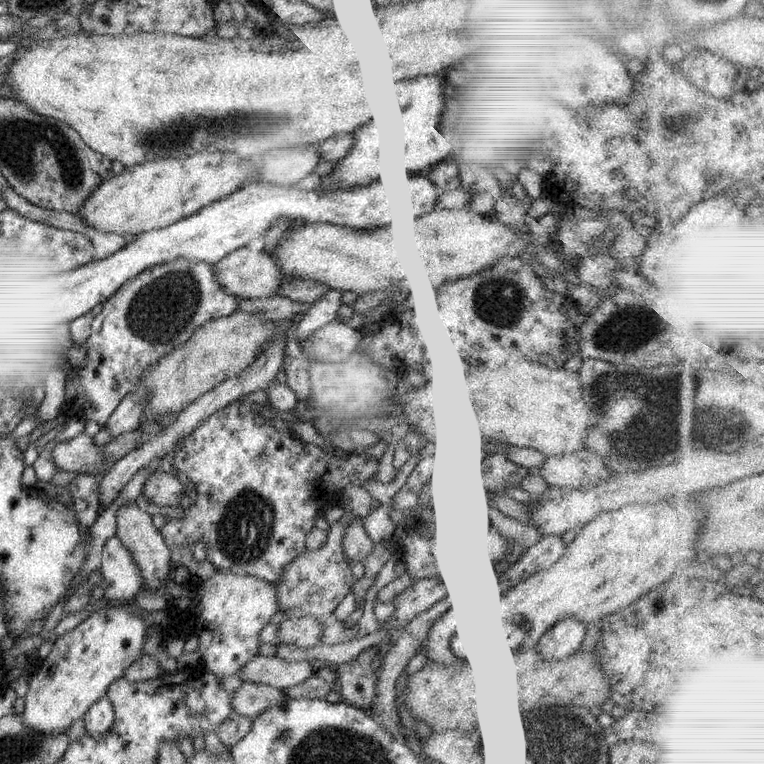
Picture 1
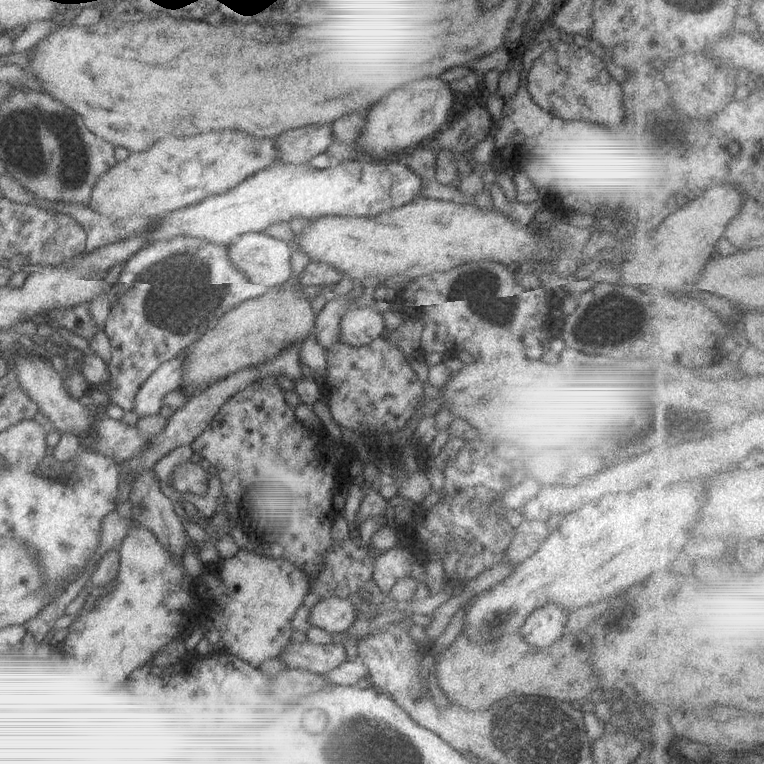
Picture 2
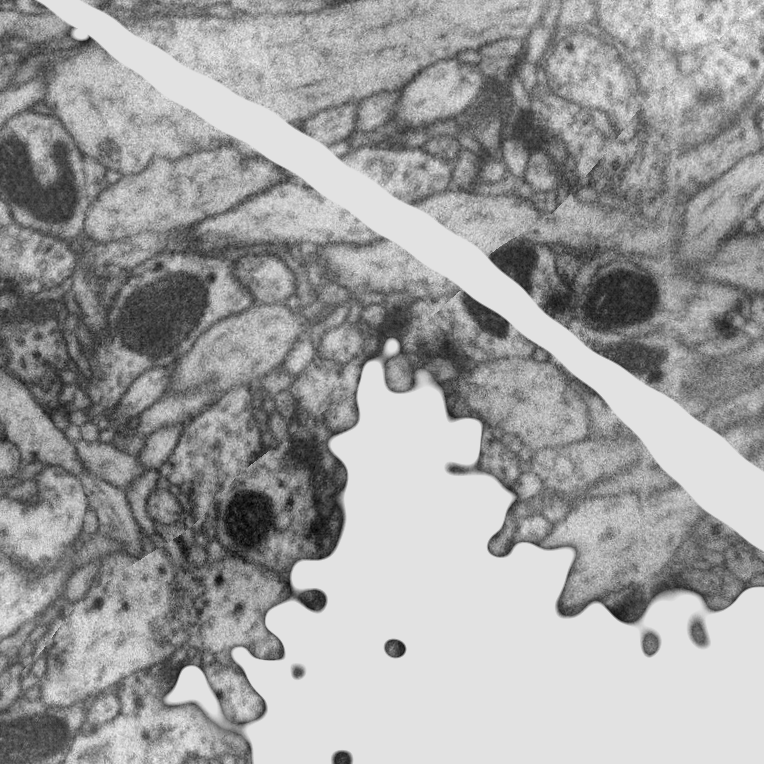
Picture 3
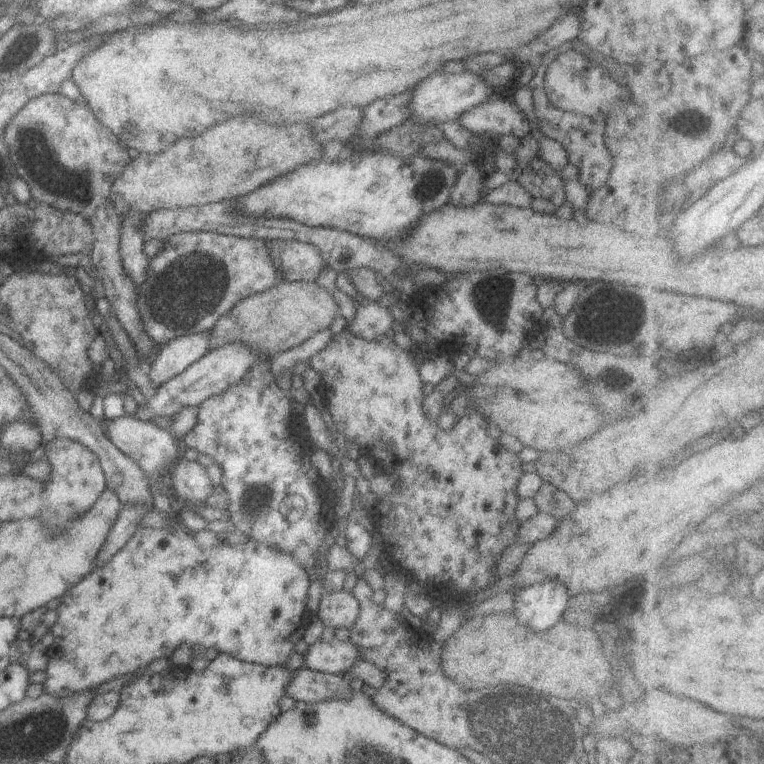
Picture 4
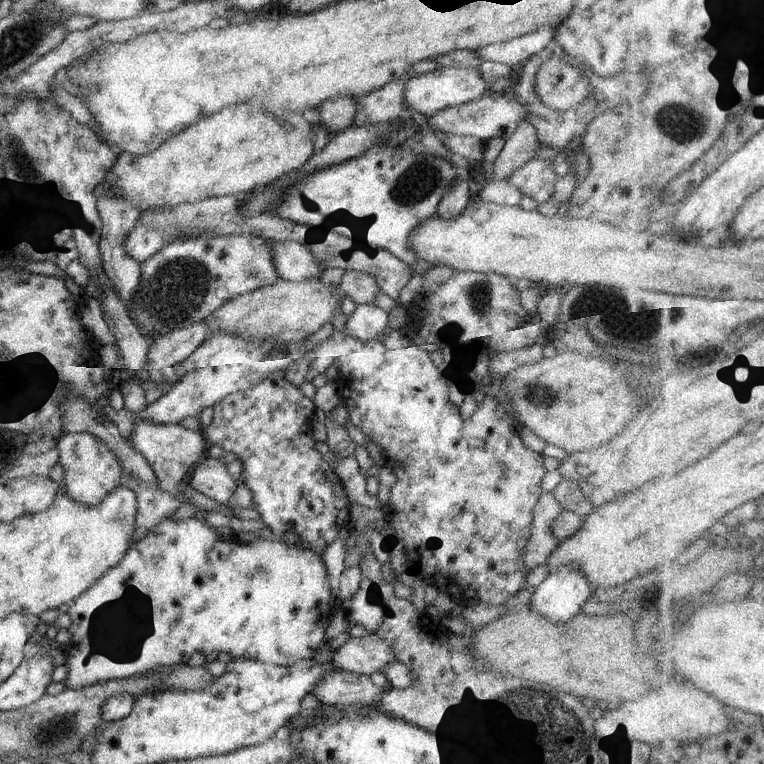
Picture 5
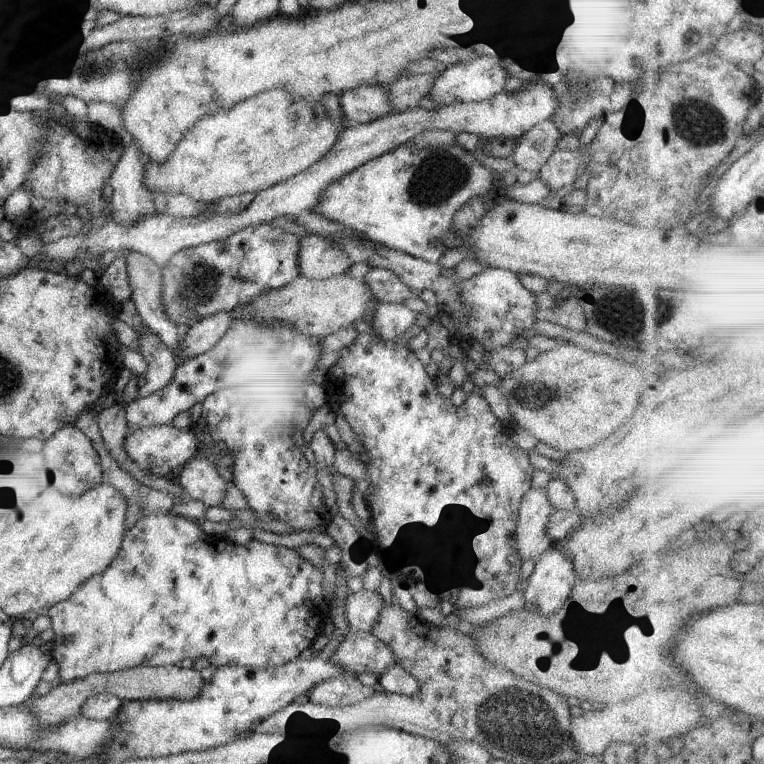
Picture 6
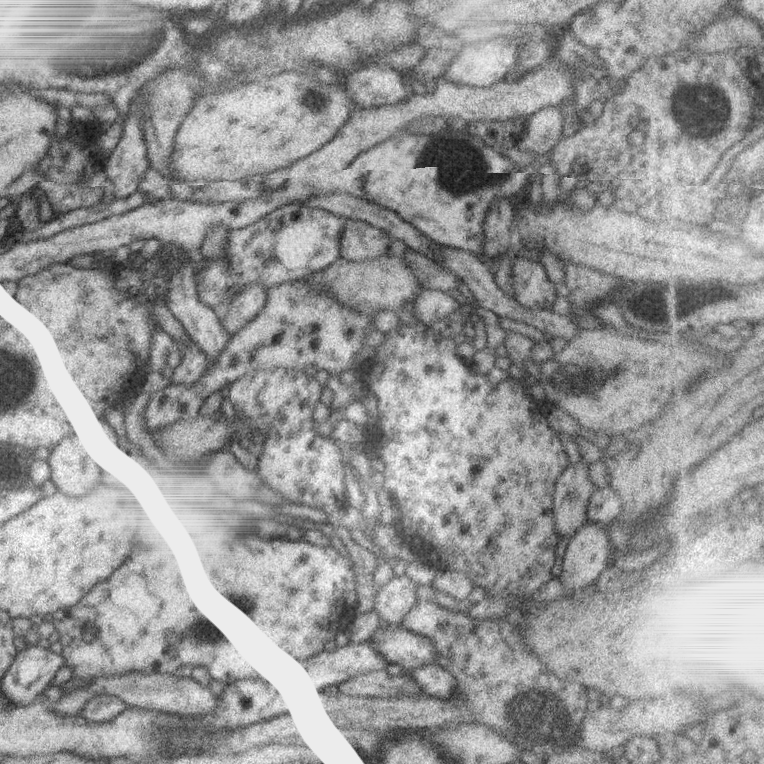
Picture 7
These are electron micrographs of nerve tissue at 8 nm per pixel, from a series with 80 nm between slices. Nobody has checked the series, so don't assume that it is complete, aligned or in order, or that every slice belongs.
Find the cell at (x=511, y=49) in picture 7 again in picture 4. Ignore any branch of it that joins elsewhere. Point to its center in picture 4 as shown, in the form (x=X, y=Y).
(x=441, y=99)

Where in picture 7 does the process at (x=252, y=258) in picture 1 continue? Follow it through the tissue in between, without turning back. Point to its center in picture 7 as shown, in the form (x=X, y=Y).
(x=359, y=241)

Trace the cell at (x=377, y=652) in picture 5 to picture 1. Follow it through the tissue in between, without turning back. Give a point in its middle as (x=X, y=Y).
(x=279, y=674)

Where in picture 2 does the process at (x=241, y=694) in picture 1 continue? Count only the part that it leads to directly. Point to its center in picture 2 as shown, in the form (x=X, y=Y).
(x=290, y=685)

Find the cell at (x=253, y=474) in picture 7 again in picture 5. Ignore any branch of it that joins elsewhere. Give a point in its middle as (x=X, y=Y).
(x=211, y=478)

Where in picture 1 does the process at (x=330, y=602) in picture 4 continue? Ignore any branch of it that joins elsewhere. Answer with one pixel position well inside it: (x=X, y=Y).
(x=306, y=632)

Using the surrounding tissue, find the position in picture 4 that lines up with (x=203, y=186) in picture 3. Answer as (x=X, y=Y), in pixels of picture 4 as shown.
(x=222, y=164)

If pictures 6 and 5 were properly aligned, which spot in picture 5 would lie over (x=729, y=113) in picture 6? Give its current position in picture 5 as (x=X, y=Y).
(x=713, y=114)

